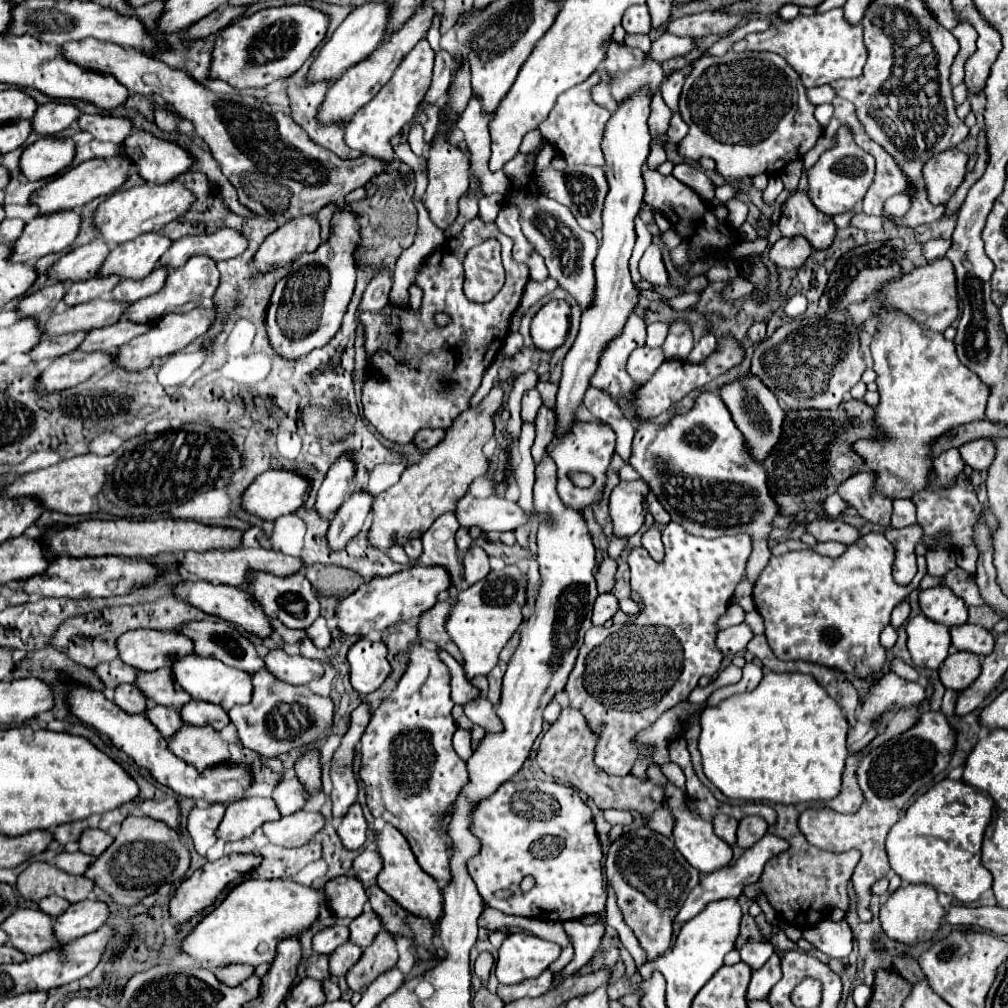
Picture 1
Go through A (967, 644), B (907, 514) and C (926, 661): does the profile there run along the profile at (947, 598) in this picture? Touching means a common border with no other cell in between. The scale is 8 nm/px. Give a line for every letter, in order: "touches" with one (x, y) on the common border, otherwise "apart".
A: touches (958, 625)
B: apart
C: touches (933, 620)

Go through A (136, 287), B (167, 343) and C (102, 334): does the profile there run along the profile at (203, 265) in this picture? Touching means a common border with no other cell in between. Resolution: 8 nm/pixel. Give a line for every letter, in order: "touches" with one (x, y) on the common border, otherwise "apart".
A: touches (156, 291)
B: touches (180, 312)
C: touches (136, 321)

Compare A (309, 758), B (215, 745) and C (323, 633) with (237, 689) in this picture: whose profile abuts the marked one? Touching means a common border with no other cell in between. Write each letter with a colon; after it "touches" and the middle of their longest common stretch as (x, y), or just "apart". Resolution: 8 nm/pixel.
A: apart
B: apart
C: apart

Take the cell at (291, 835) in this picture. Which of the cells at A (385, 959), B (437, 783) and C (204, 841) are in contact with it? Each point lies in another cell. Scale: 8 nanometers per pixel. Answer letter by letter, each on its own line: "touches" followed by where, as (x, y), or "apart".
A: apart
B: apart
C: apart

